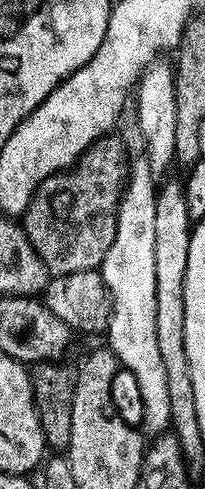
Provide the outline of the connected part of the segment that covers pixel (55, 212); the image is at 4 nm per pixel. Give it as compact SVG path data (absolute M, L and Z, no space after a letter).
M105 134L86 149L79 160L71 168L55 172L47 176L36 193L30 198L28 208L22 217L22 225L30 246L38 254L52 276L65 276L99 269L106 258L106 250L110 250L110 242L114 242L114 230L118 226L118 206L120 195L124 193L124 185L128 178L129 157L124 156L124 144L116 134Z

